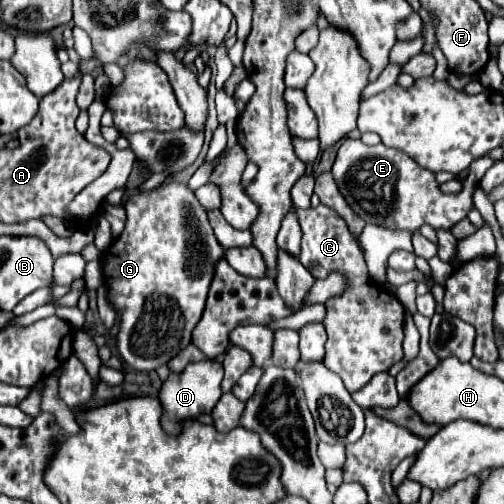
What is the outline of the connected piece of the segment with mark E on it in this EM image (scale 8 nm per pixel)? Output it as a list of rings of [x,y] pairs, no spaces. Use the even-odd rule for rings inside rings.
[[[345,138],[331,172],[339,186],[339,192],[343,194],[351,210],[367,224],[377,224],[389,230],[405,230],[413,234],[425,224],[435,230],[451,230],[457,222],[461,222],[473,208],[473,190],[479,186],[481,176],[491,164],[491,158],[475,160],[475,168],[469,168],[469,172],[461,180],[463,190],[459,194],[443,194],[433,172],[419,168],[401,150],[389,148],[385,144],[367,146],[361,140]],[[467,192],[469,202],[465,200]]]

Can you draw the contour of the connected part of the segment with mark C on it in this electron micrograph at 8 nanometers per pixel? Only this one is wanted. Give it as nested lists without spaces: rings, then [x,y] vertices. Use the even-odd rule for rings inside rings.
[[[319,204],[309,210],[297,210],[297,214],[303,230],[299,262],[313,274],[313,278],[327,278],[331,272],[339,272],[347,280],[345,290],[325,302],[325,366],[341,376],[349,392],[357,392],[361,386],[367,386],[375,374],[387,372],[403,358],[399,330],[403,340],[405,308],[391,290],[387,290],[383,284],[373,284],[357,236],[349,232],[345,220],[335,210]]]

